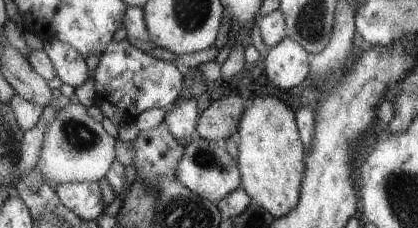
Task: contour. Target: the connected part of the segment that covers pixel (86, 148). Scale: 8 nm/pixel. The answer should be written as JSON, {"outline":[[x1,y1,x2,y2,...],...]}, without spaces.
{"outline":[[69,103,63,107,55,121,45,129,45,143,37,168,51,186,59,183,99,182,107,177,115,157,115,137,105,131,102,123,89,117,87,107,79,103]]}

